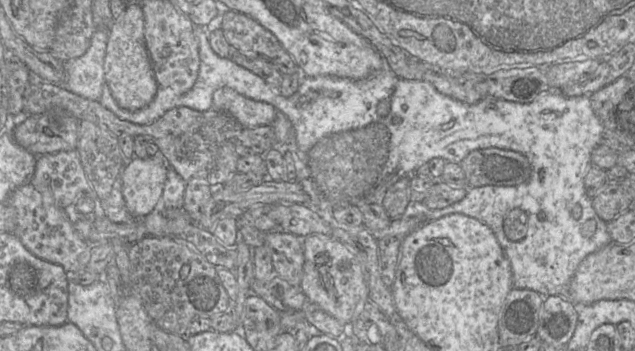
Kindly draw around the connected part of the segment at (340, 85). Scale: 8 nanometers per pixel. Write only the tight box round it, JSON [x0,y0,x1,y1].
[100,25,612,299]

